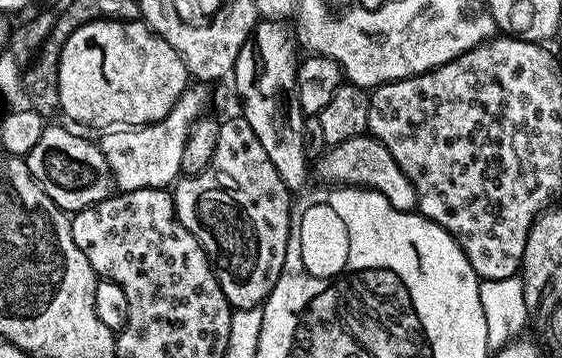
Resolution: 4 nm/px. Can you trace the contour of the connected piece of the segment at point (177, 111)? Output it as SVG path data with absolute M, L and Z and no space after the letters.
M194 83L180 95L180 99L164 115L164 119L151 125L120 125L111 127L97 138L96 144L102 150L104 159L110 168L111 182L121 192L137 189L166 189L179 180L182 168L180 158L184 143L188 143L190 129L203 116L210 105L210 93L205 84Z

